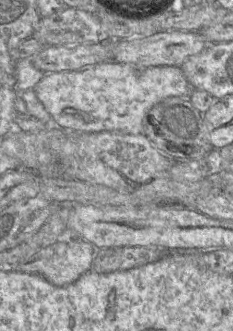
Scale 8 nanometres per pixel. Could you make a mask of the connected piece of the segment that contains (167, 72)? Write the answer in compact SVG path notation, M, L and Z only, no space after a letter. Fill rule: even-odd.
M106 61L76 71L45 73L34 87L37 98L54 120L54 125L68 132L143 133L143 118L150 108L167 97L189 97L192 87L179 66L135 67Z

